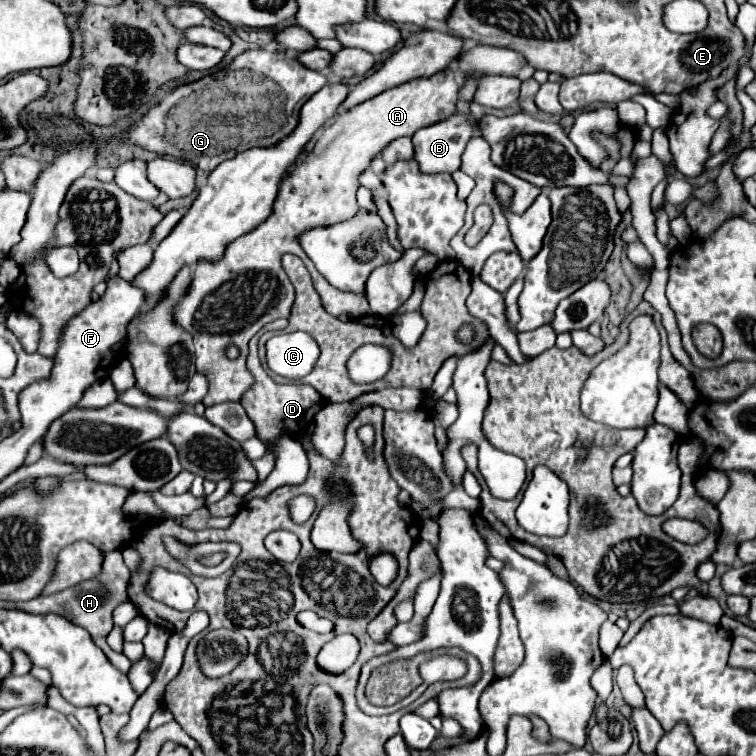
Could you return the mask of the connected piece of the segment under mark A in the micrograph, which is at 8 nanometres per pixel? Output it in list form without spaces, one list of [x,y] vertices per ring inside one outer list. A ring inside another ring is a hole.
[[[442,69],[432,77],[412,79],[352,107],[346,113],[340,113],[330,127],[322,129],[314,151],[304,161],[300,161],[280,185],[280,193],[268,219],[228,243],[224,255],[218,261],[200,259],[194,265],[188,295],[176,307],[176,321],[194,337],[194,365],[198,373],[206,375],[208,379],[208,393],[202,399],[206,407],[222,401],[240,401],[242,393],[252,385],[252,377],[250,373],[246,373],[248,341],[266,323],[288,317],[294,301],[294,287],[280,265],[284,253],[294,253],[304,259],[304,265],[310,271],[314,287],[328,313],[340,315],[344,311],[354,317],[371,314],[364,294],[334,289],[314,269],[314,263],[298,245],[298,231],[318,225],[332,225],[346,217],[352,217],[360,209],[356,203],[356,189],[360,185],[358,175],[376,155],[382,153],[384,145],[388,145],[390,141],[398,137],[412,137],[416,129],[454,115],[458,89],[460,87],[454,79],[454,73],[450,69]],[[230,345],[238,347],[240,351],[236,359],[226,357],[226,349]]]

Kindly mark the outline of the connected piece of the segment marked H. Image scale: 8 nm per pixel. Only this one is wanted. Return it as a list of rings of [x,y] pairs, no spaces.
[[[108,553],[104,563],[102,563],[102,571],[100,575],[96,575],[94,579],[88,579],[88,581],[82,581],[74,587],[68,587],[64,591],[58,591],[58,593],[52,593],[52,595],[42,595],[42,597],[36,597],[36,599],[30,599],[30,601],[18,601],[18,603],[8,603],[8,607],[14,607],[14,609],[22,609],[22,611],[30,611],[30,613],[58,613],[58,615],[64,615],[66,619],[70,619],[72,623],[84,627],[94,643],[106,653],[106,657],[122,671],[122,673],[128,673],[130,669],[130,659],[122,653],[116,653],[108,647],[106,643],[106,635],[110,633],[112,629],[112,611],[124,603],[128,599],[128,583],[130,583],[130,571],[128,567],[124,565],[122,561],[122,553]]]

